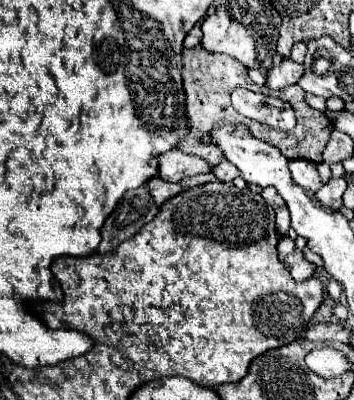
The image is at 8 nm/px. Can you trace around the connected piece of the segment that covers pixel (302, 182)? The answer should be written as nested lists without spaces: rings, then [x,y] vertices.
[[[302,159],[290,161],[290,173],[292,173],[294,183],[298,183],[300,187],[308,191],[318,191],[322,187],[320,175],[316,171],[316,163],[312,161],[302,161]]]

